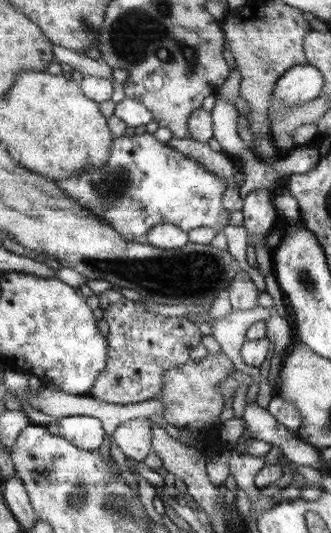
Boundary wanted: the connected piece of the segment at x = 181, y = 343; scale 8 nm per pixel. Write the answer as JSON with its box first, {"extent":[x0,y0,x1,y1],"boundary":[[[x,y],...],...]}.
{"extent":[90,290,202,405],"boundary":[[[120,290],[100,293],[102,322],[107,327],[109,344],[107,368],[97,378],[90,395],[102,402],[127,405],[156,398],[165,386],[164,374],[187,364],[192,348],[202,344],[199,324],[186,317],[164,317],[145,311],[143,306],[125,297]]]}

